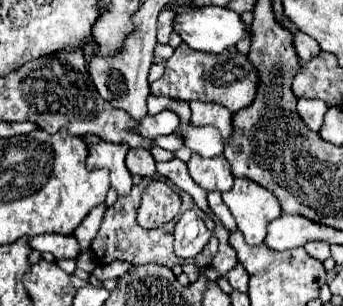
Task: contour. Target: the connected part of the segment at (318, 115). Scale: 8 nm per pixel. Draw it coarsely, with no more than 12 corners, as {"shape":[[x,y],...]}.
{"shape":[[298,99],[296,113],[312,129],[322,127],[324,101]]}

